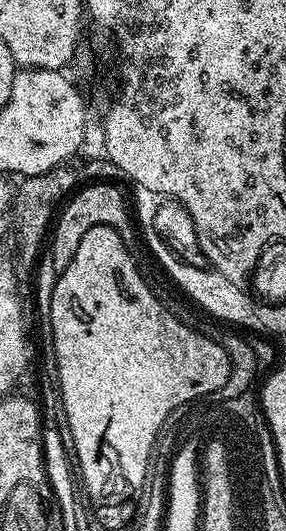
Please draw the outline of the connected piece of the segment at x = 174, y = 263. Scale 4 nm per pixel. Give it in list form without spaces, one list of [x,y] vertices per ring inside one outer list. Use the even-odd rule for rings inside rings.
[[[147,229],[144,234],[144,242],[149,252],[166,273],[169,280],[178,288],[183,295],[196,305],[205,315],[208,315],[215,321],[236,326],[244,326],[252,330],[263,331],[265,326],[260,316],[260,311],[250,306],[249,301],[245,299],[234,284],[225,281],[221,273],[211,268],[200,268],[192,266],[178,258],[169,246],[152,229]]]

